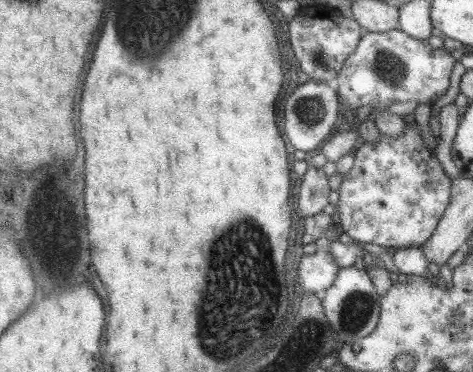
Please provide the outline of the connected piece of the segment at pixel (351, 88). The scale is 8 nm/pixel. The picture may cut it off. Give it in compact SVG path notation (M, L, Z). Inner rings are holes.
M393 28L382 32L368 31L365 35L359 38L354 51L343 62L343 65L341 66L341 69L339 70L339 73L333 83L338 92L339 102L342 103L343 107L347 107L352 113L356 110L360 113L366 113L373 106L380 105L385 107L390 103L396 103L399 101L416 101L418 105L419 103L423 103L425 101L431 101L435 95L437 95L438 98L445 93L447 87L449 87L449 74L451 73L451 67L453 67L453 63L455 63L455 61L456 60L449 54L448 50L445 50L443 47L433 48L427 44L427 40L413 39L399 29Z

